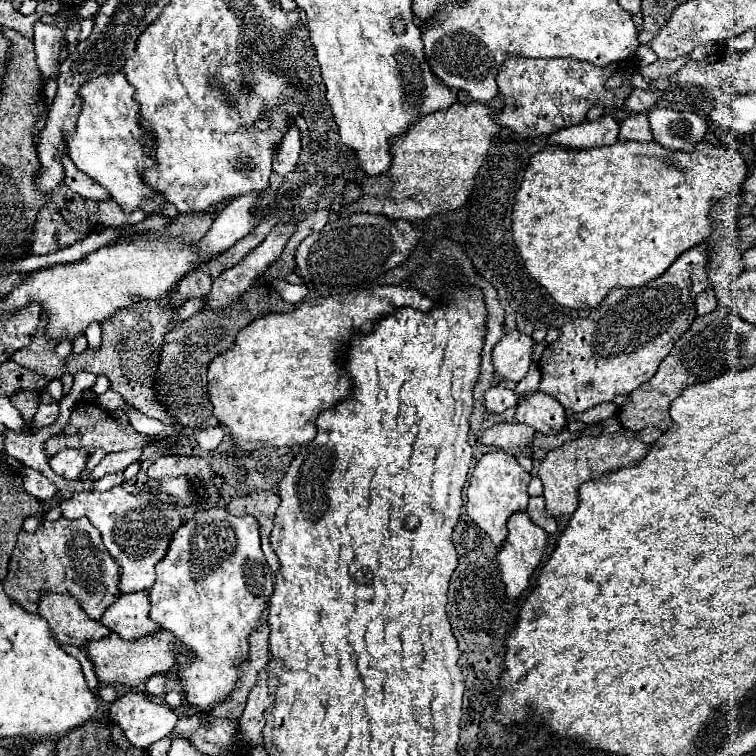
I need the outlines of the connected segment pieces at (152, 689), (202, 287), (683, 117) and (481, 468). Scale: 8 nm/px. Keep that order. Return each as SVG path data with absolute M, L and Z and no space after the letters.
M154 674L148 682L146 682L146 692L160 696L166 690L166 674Z
M196 270L196 272L190 272L188 278L184 278L178 286L176 286L176 294L174 300L170 300L168 304L172 304L172 308L176 304L184 304L186 300L192 300L192 298L200 298L204 296L208 290L210 290L210 284L212 284L212 278L210 274L206 274L204 270Z
M656 108L648 112L654 140L670 150L692 150L706 134L706 120L696 112Z
M494 450L494 452L484 454L478 460L478 464L470 476L470 484L466 488L466 496L468 496L466 512L492 538L492 542L498 548L506 540L508 518L518 510L526 510L526 504L530 498L526 488L528 488L530 480L532 480L532 476L516 462L516 458L508 452L502 452L502 450Z

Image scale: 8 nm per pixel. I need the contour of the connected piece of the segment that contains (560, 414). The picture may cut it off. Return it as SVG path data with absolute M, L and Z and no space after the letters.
M528 392L524 398L518 400L516 406L516 422L532 426L536 432L542 434L558 434L564 424L564 406L558 404L550 394L546 392Z

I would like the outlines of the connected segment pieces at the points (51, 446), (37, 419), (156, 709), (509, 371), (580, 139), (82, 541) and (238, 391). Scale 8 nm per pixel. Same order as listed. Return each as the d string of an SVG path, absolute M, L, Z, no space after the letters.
M82 400L82 402L78 402L78 406L76 406L76 410L72 412L72 418L70 418L68 424L64 426L64 430L44 442L44 452L46 452L48 456L54 456L56 452L60 452L60 450L64 450L64 448L82 448L82 450L86 450L86 452L92 456L98 448L102 448L104 452L120 452L120 450L130 450L130 448L146 448L146 446L154 446L154 444L174 446L174 444L178 444L178 438L174 438L174 436L158 438L158 440L156 440L156 438L148 438L146 434L136 432L136 430L132 428L132 424L126 424L126 426L118 424L116 418L114 418L110 412L102 410L102 408L96 406L94 402Z
M52 402L52 404L40 404L38 412L34 414L34 418L30 422L30 432L28 434L34 434L40 428L50 426L56 420L56 416L58 416L58 404L56 402Z
M126 694L112 702L110 718L120 724L126 738L136 748L148 748L156 740L168 736L178 718L170 706L158 706L144 694Z
M518 330L508 332L492 350L492 364L496 374L504 380L520 382L534 362L534 346L536 342L530 336Z
M603 116L597 121L586 121L560 130L550 136L550 142L568 148L592 148L616 142L618 134L618 123L611 116Z
M58 518L56 522L40 522L32 534L20 530L18 544L10 556L4 592L26 612L38 610L38 598L42 590L68 594L78 600L92 620L100 620L104 610L120 596L118 582L120 568L104 548L102 536L90 524L90 520Z
M375 286L356 290L350 294L316 298L314 302L302 302L296 310L284 314L270 314L252 320L236 334L232 350L216 356L208 366L208 396L212 414L218 422L230 430L232 442L244 450L254 452L264 446L296 446L308 444L316 438L316 418L322 410L328 410L338 400L350 394L350 380L340 370L342 348L352 330L370 332L372 324L392 314L396 308L412 306L418 310L430 310L434 300L414 288L400 286Z

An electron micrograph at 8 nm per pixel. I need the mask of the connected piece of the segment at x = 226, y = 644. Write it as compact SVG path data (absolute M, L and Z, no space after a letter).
M224 506L212 510L198 510L184 528L176 532L168 554L160 564L156 564L156 582L150 590L150 620L154 620L164 630L172 632L186 652L178 650L178 676L184 688L186 700L196 708L200 716L210 716L210 710L228 698L240 680L240 666L248 662L248 636L258 630L260 624L268 622L268 600L272 596L272 576L262 550L258 522L252 516L230 516Z

